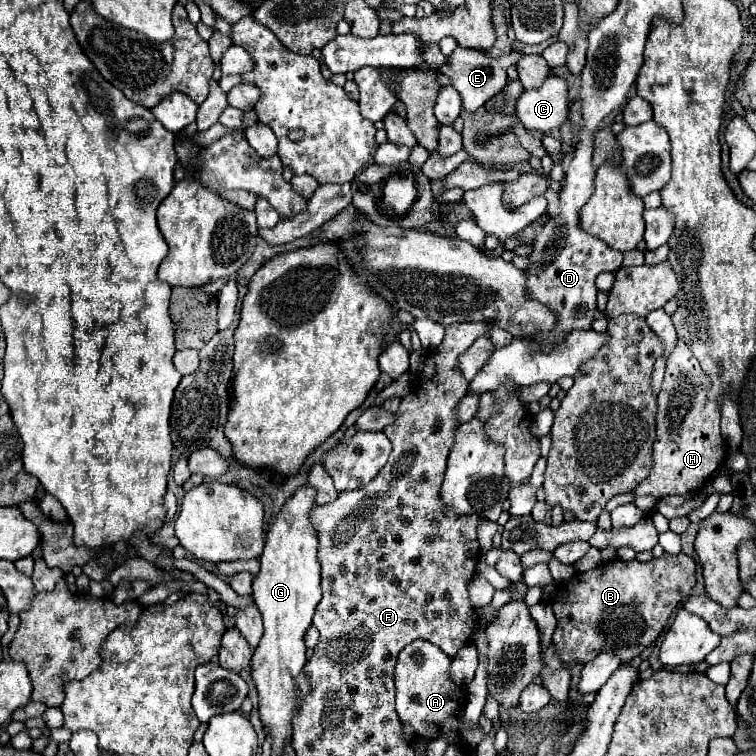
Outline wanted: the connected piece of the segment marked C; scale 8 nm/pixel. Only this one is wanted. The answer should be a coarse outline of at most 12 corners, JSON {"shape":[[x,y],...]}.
{"shape":[[549,76],[517,100],[517,120],[539,132],[567,120],[567,82]]}

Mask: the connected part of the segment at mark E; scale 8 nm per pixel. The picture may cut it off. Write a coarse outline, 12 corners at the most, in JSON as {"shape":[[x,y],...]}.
{"shape":[[457,46],[441,66],[477,112],[499,94],[521,54],[491,58]]}

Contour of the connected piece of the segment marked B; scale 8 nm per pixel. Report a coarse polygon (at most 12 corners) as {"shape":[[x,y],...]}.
{"shape":[[687,554],[557,584],[555,654],[633,662],[689,596]]}

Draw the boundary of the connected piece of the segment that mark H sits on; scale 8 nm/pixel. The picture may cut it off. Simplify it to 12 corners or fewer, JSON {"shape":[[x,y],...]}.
{"shape":[[689,342],[667,360],[653,466],[636,496],[685,496],[719,470],[721,412]]}

